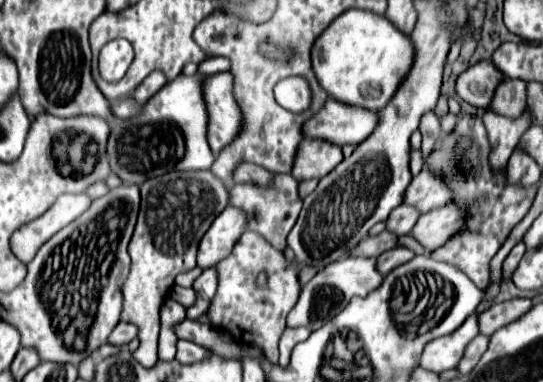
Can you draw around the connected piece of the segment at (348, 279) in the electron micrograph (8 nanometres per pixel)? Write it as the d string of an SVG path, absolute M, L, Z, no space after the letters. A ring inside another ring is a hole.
M348 257L336 263L330 263L326 269L318 271L308 285L302 289L296 307L288 315L288 327L308 327L310 331L320 329L334 315L338 315L352 297L366 297L376 287L380 287L384 275L376 269L374 257Z

